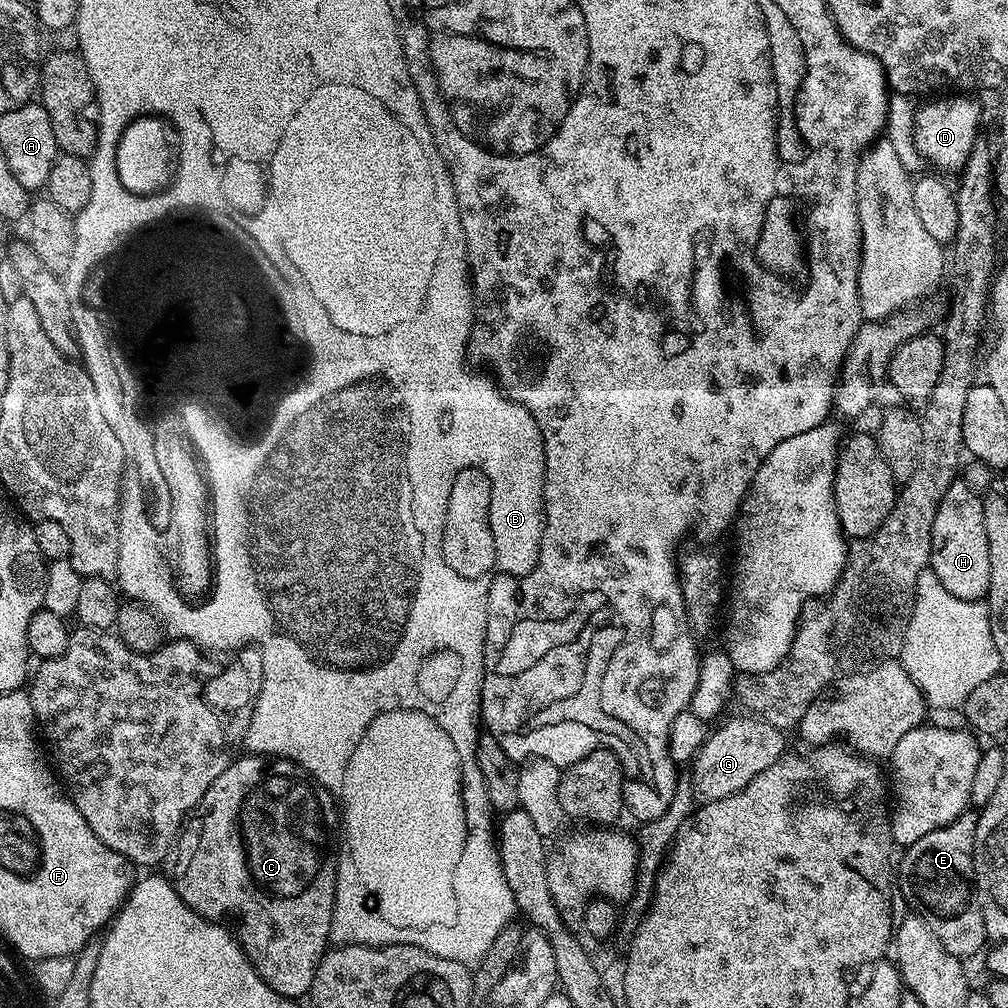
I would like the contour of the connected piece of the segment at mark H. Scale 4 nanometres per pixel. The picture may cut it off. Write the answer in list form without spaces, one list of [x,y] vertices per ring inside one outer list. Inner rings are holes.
[[[962,478],[954,481],[950,490],[946,490],[938,506],[938,514],[934,514],[930,570],[938,574],[938,582],[942,582],[942,586],[946,586],[946,590],[950,590],[954,598],[983,601],[988,595],[990,586],[989,545],[986,540],[983,499],[981,493],[970,490],[970,486]]]

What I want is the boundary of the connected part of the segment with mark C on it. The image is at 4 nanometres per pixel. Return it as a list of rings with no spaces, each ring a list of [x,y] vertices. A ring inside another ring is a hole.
[[[244,754],[244,757],[233,759],[218,778],[206,790],[195,812],[184,821],[179,837],[174,845],[174,855],[171,857],[172,872],[170,879],[174,890],[202,918],[212,920],[216,924],[222,924],[235,936],[236,940],[244,948],[256,973],[268,983],[270,990],[289,998],[307,997],[310,986],[314,982],[314,970],[318,970],[318,962],[330,947],[332,935],[332,915],[334,914],[334,902],[336,901],[336,840],[338,844],[338,805],[336,799],[317,784],[299,764],[293,760],[283,758],[269,758],[255,754]]]

